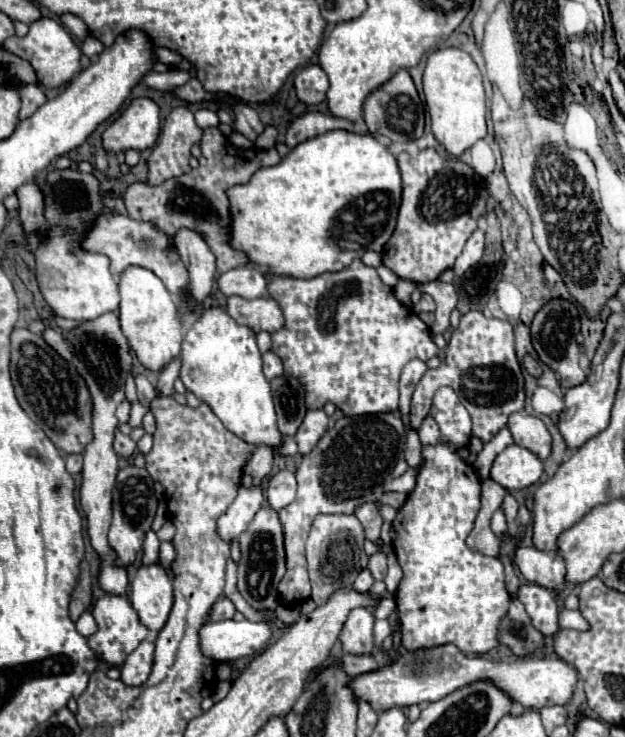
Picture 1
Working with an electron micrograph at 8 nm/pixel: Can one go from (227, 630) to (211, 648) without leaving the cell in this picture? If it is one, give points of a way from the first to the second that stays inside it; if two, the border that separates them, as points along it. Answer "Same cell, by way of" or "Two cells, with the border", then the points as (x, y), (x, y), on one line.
Same cell, by way of (222, 642)

